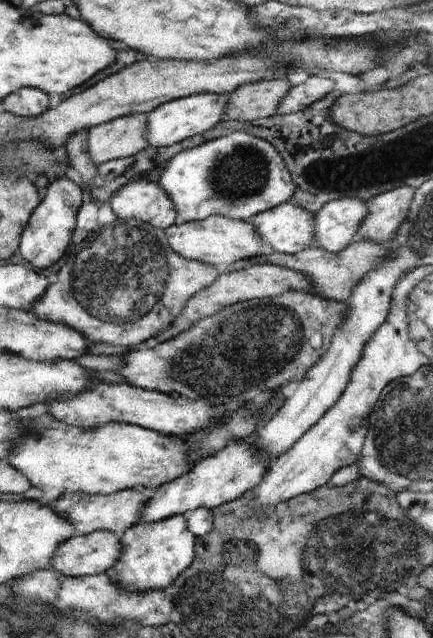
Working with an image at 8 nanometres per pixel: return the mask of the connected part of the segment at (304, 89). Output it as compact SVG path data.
M309 76L301 85L291 87L288 95L280 102L277 113L293 114L302 111L332 91L334 91L333 79Z

